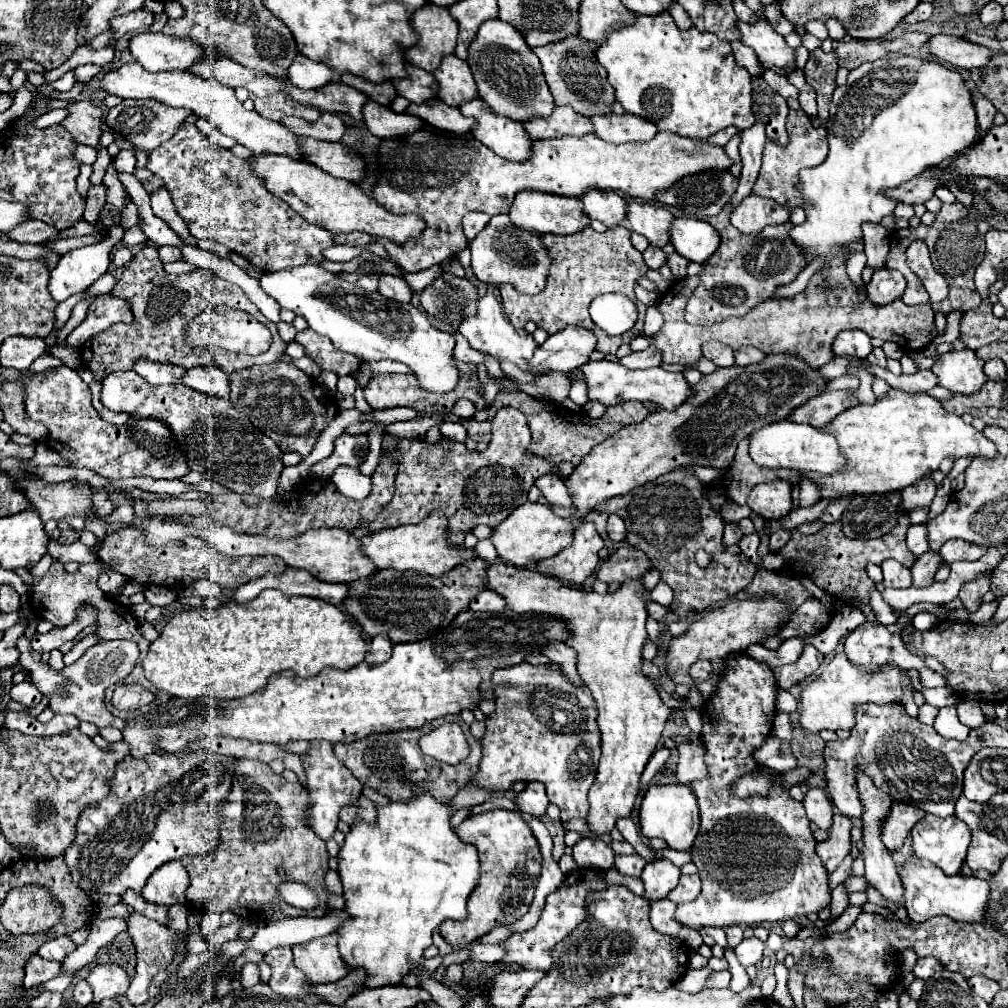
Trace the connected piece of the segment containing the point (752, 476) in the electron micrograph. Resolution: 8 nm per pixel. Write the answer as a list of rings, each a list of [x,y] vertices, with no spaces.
[[[744,437],[738,443],[732,467],[726,473],[728,497],[737,505],[746,505],[750,489],[758,483],[772,481],[772,479],[788,479],[790,483],[798,483],[800,473],[788,471],[788,469],[762,469],[762,467],[758,467],[756,463],[752,463],[752,457],[748,455],[748,441]]]

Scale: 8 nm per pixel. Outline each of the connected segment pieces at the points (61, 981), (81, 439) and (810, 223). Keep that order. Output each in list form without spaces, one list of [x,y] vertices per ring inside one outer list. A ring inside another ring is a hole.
[[[62,969],[52,981],[44,983],[44,991],[58,991],[58,993],[64,993],[64,991],[72,985],[74,977],[76,977],[76,973],[70,973],[70,971]]]
[[[62,365],[54,375],[38,377],[24,373],[20,379],[26,383],[26,411],[30,419],[48,427],[48,447],[58,451],[72,467],[86,467],[110,481],[126,477],[180,479],[190,473],[184,451],[180,449],[172,429],[166,423],[146,417],[130,421],[126,427],[112,423],[108,425],[92,407],[90,389],[80,379],[76,369]]]
[[[878,59],[872,63],[862,63],[852,69],[848,83],[836,87],[834,99],[830,105],[830,119],[826,123],[830,151],[824,163],[812,169],[802,169],[796,189],[804,199],[806,221],[790,229],[790,239],[794,245],[808,255],[808,259],[824,257],[820,273],[830,269],[834,257],[852,257],[854,251],[846,245],[850,241],[862,239],[864,223],[880,223],[882,217],[892,215],[898,205],[892,197],[886,195],[888,189],[902,185],[904,181],[920,175],[930,165],[942,163],[954,153],[964,151],[976,137],[976,111],[970,97],[970,91],[964,87],[960,71],[946,69],[936,61],[920,59],[918,69],[906,69],[892,65],[890,59]],[[868,107],[884,107],[874,115],[872,125],[868,127]]]

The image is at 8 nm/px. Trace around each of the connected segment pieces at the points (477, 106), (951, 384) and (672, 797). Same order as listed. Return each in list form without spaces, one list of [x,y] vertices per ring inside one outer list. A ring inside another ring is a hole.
[[[478,97],[462,103],[460,111],[476,121],[472,127],[474,139],[490,147],[496,155],[510,161],[524,161],[530,155],[532,141],[524,135],[522,123],[494,113]]]
[[[962,349],[962,351],[948,351],[944,355],[938,355],[930,371],[938,377],[940,387],[968,395],[968,393],[976,393],[986,383],[986,375],[982,367],[984,361],[976,357],[974,351]]]
[[[652,785],[640,805],[640,827],[644,837],[662,837],[670,849],[690,851],[700,829],[698,799],[690,785]]]

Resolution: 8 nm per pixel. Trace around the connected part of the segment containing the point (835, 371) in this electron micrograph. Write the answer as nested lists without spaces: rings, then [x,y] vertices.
[[[834,357],[830,363],[827,363],[819,369],[819,372],[826,380],[832,380],[846,375],[848,371],[848,361],[843,357]]]

